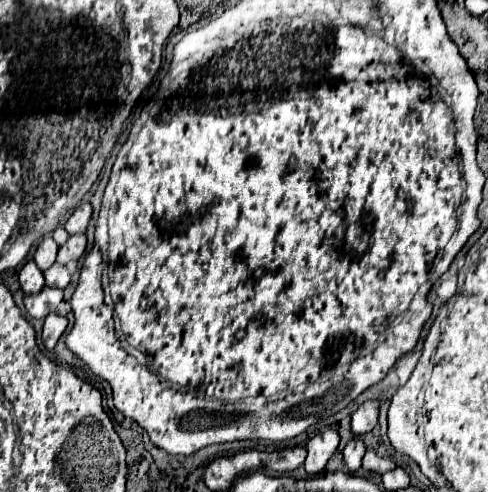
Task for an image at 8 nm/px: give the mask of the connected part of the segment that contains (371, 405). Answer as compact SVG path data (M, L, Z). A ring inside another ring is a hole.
M364 401L352 415L352 433L370 433L378 423L378 401Z

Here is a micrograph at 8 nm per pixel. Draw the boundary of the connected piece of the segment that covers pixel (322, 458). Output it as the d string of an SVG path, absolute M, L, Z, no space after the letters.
M326 429L324 433L318 433L316 437L312 437L306 445L308 449L308 457L304 461L306 471L310 475L318 475L326 467L334 451L338 449L338 443L340 443L340 435L336 429Z

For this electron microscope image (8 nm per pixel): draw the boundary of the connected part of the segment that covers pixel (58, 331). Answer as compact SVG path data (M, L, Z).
M50 313L46 319L44 319L44 331L42 331L42 343L48 351L52 351L60 339L60 335L64 333L68 325L68 319L66 317L60 317L56 313Z

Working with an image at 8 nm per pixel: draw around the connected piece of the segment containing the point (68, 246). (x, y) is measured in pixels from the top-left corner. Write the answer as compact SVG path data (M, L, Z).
M72 235L58 251L58 263L66 265L70 261L78 261L86 251L86 235Z

